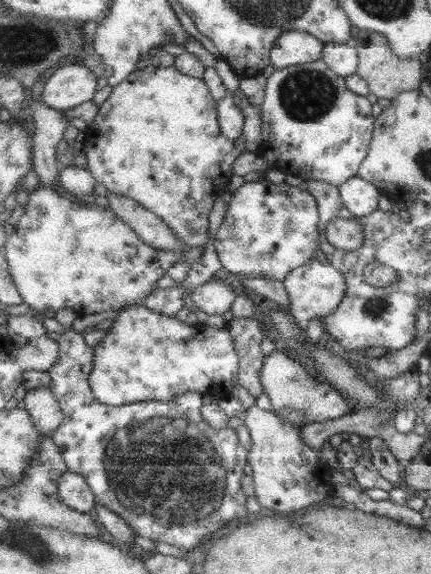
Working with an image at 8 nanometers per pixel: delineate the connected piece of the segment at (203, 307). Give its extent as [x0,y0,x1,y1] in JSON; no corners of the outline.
[191,280,235,316]

